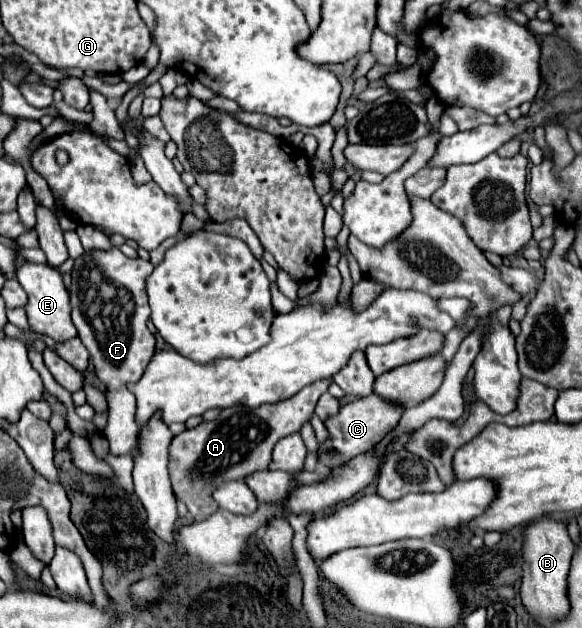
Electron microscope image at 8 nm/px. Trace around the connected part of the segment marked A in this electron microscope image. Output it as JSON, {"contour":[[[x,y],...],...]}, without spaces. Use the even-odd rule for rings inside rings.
{"contour":[[[331,380],[313,382],[277,404],[265,404],[259,408],[225,408],[217,420],[201,422],[197,428],[175,436],[169,446],[169,478],[175,494],[187,504],[187,508],[191,508],[191,516],[203,520],[219,510],[213,500],[213,490],[217,490],[219,484],[247,478],[253,472],[263,472],[267,464],[271,464],[271,452],[277,440],[291,432],[299,432],[301,424],[311,418],[319,396],[327,392],[329,382]]]}

